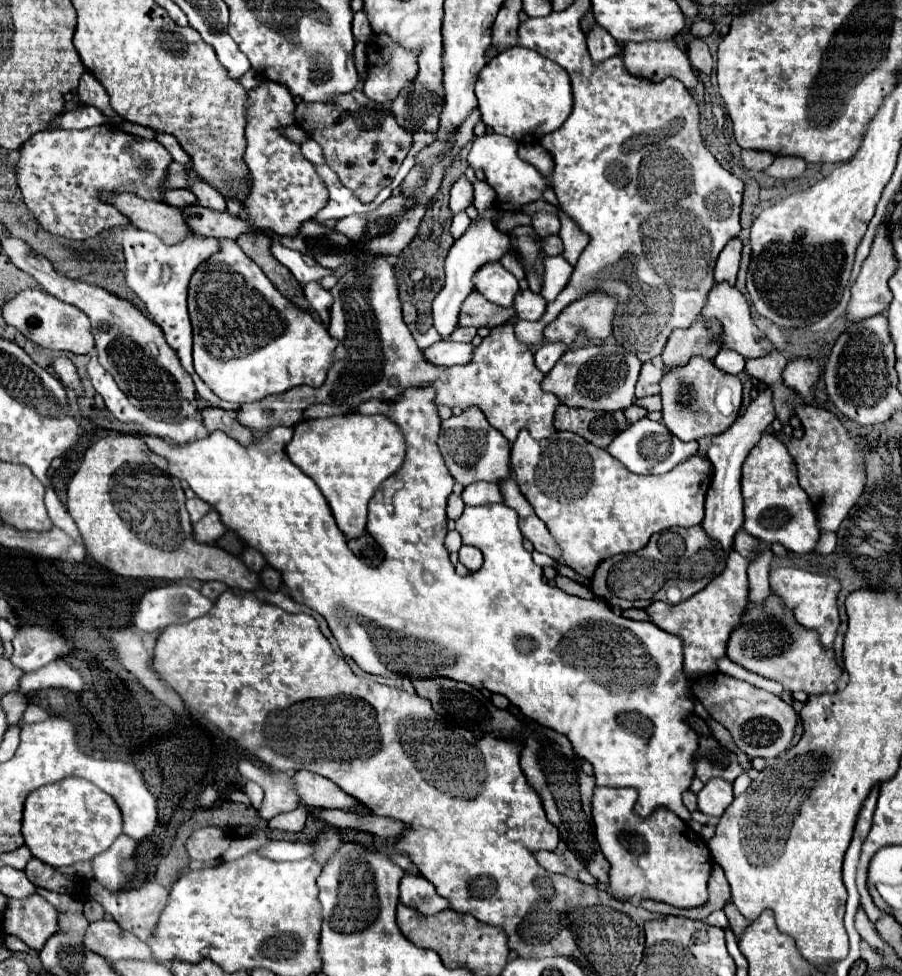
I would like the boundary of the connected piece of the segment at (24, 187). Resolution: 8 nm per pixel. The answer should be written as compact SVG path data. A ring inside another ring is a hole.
M97 125L83 131L53 129L39 131L23 143L17 161L17 183L25 205L45 231L83 241L103 229L131 223L101 199L103 193L133 193L141 199L163 201L163 181L171 161L169 151L159 141L133 137L117 125Z

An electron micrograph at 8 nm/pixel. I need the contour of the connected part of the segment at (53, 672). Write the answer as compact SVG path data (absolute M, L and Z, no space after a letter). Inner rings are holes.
M63 659L51 661L39 671L25 673L21 679L21 691L37 691L37 689L47 689L47 687L63 687L69 691L83 691L85 681L77 671L73 671Z

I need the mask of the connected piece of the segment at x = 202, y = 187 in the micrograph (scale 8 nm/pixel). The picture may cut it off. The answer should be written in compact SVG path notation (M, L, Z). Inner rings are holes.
M197 181L191 191L197 195L199 199L199 205L207 207L207 209L213 209L213 211L225 211L225 197L221 197L221 193L217 193L213 187L209 187L207 183L201 183Z

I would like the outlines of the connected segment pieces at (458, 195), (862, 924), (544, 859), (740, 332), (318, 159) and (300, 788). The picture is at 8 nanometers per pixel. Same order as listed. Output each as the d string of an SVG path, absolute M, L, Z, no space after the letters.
M461 175L457 179L457 183L451 187L449 207L453 213L459 213L459 211L467 209L471 203L473 203L473 185L469 183L469 179L465 175Z
M859 907L857 909L857 915L855 915L855 929L859 931L859 935L871 945L871 949L883 953L883 947L885 947L885 941L879 937L875 925L865 917L865 911Z
M539 851L539 853L535 853L535 857L537 857L537 861L539 861L547 871L551 871L551 873L569 873L567 861L565 861L561 855L557 855L557 853Z
M721 281L721 283L715 283L713 289L709 291L707 295L707 301L703 305L703 311L701 311L703 319L705 321L711 321L711 319L717 319L723 327L723 333L719 333L715 337L715 341L723 347L723 349L731 349L731 351L737 351L739 355L743 355L745 359L757 359L757 357L765 357L769 353L775 351L775 347L771 345L771 341L765 339L765 335L755 327L753 323L753 317L751 317L751 307L749 307L749 301L745 299L745 295L735 289L733 285L729 285L727 281Z
M313 139L305 141L305 143L301 145L301 151L303 151L303 155L305 155L309 161L313 161L315 165L325 165L325 157L323 157L323 153L321 153L321 147L319 147Z
M295 771L291 777L295 785L295 793L299 795L301 803L307 807L325 807L325 809L347 809L357 807L359 803L345 795L333 781L311 773L311 771Z

